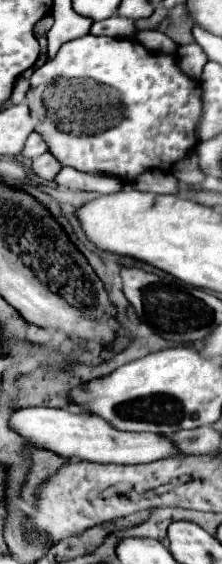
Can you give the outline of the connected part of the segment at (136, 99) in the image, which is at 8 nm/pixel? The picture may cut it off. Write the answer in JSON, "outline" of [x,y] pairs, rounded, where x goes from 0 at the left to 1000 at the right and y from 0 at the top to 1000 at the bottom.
{"outline":[[[378,62],[360,69],[333,69],[315,76],[288,76],[243,105],[207,108],[189,119],[171,119],[144,129],[135,147],[144,147],[144,158],[117,165],[117,176],[126,176],[126,190],[135,190],[144,204],[171,215],[162,232],[180,232],[198,239],[198,246],[207,246],[207,254],[225,261],[225,271],[279,293],[315,293],[315,296],[342,296],[360,303],[468,303],[468,307],[495,307],[495,310],[541,314],[559,324],[595,324],[613,310],[631,310],[631,307],[649,307],[667,300],[757,303],[775,296],[775,289],[793,289],[802,282],[820,282],[892,254],[892,246],[883,246],[883,222],[892,222],[892,211],[910,204],[910,154],[901,154],[901,147],[874,144],[874,140],[856,140],[847,133],[829,133],[811,126],[784,98],[703,98],[703,94],[676,94],[676,90],[658,90],[604,69]]]}

